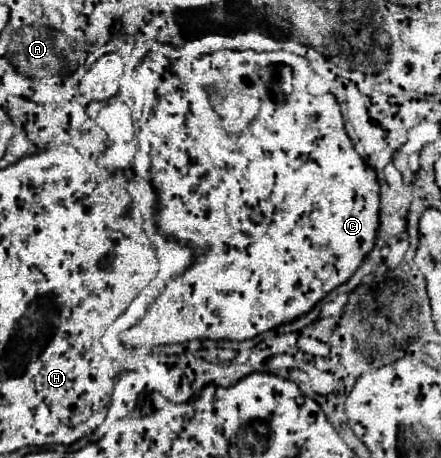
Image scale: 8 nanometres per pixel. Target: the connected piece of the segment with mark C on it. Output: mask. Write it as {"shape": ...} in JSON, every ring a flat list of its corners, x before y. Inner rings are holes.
{"shape":[[159,46,155,52,151,52,149,58,139,68,135,80,125,82,125,86,121,88,121,98,133,110,135,138,145,140,149,138,149,132,151,136,157,138,157,146,155,146,157,154,153,156,153,180,155,180,155,186,159,188,159,214,155,214,157,224,165,234,175,236,185,244,191,244,195,250,203,252,203,256,195,260,195,264,191,264,183,274,179,274,175,280,167,284,159,300,147,310,147,316,137,326,129,328,123,334,123,340,133,346,157,346,157,344,169,344,169,342,185,342,193,338,231,338,239,341,253,339,263,332,290,323,307,314,322,301,327,292,331,292,337,284,345,282,357,270,363,256,371,250,373,238,375,238,377,208,379,208,379,196,377,196,379,188,377,188,375,172,363,164,363,160,351,148,351,142,343,140,343,130,339,130,339,112,333,96,327,94,321,98,313,98,307,94,305,84,311,78,311,68,305,58,293,56,295,64,287,64,287,66,279,64,279,68,271,68,271,52,261,52,261,54,221,52,215,56,205,56,201,60,195,60,195,72,189,74,185,82,177,80,177,84,169,84,167,80,163,80,163,74,167,64,173,58,177,58,177,50,171,46],[357,200,375,200,377,206,357,206]]}

